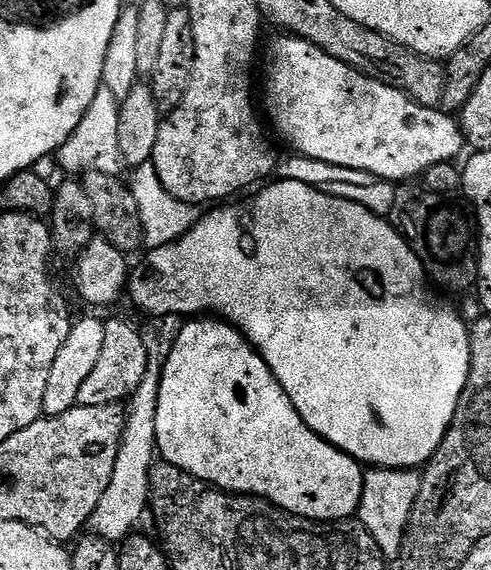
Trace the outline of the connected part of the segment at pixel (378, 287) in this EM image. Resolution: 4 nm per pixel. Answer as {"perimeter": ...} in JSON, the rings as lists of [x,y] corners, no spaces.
{"perimeter":[[[278,179],[277,184],[269,182],[260,189],[261,193],[250,202],[249,208],[225,208],[229,206],[217,206],[198,219],[197,225],[180,239],[170,244],[164,244],[158,248],[152,249],[148,253],[149,257],[142,262],[138,268],[134,267],[129,273],[127,281],[127,296],[133,299],[133,304],[141,312],[146,312],[149,316],[181,316],[180,318],[197,318],[202,314],[212,314],[214,317],[220,318],[233,325],[248,338],[249,344],[263,358],[263,362],[267,362],[267,366],[271,370],[271,374],[275,374],[275,378],[279,382],[279,386],[283,386],[283,390],[287,394],[287,398],[291,398],[291,402],[295,406],[295,410],[299,414],[299,418],[303,418],[303,422],[315,435],[321,436],[328,444],[333,444],[340,452],[345,452],[354,460],[365,466],[376,466],[378,468],[412,468],[420,469],[428,464],[430,458],[435,454],[435,450],[439,450],[439,446],[443,442],[443,438],[447,434],[447,430],[453,421],[455,410],[459,406],[459,398],[463,394],[463,390],[467,386],[467,378],[469,377],[469,366],[471,364],[471,346],[469,345],[469,329],[470,325],[461,317],[460,311],[456,307],[448,308],[445,304],[440,304],[437,300],[425,296],[425,284],[421,263],[419,258],[409,249],[409,244],[403,237],[398,234],[388,219],[383,216],[376,216],[371,210],[365,209],[362,205],[356,204],[351,200],[344,200],[343,197],[332,197],[331,194],[321,193],[319,188],[313,188],[310,184],[303,182],[295,182],[294,180]]]}

